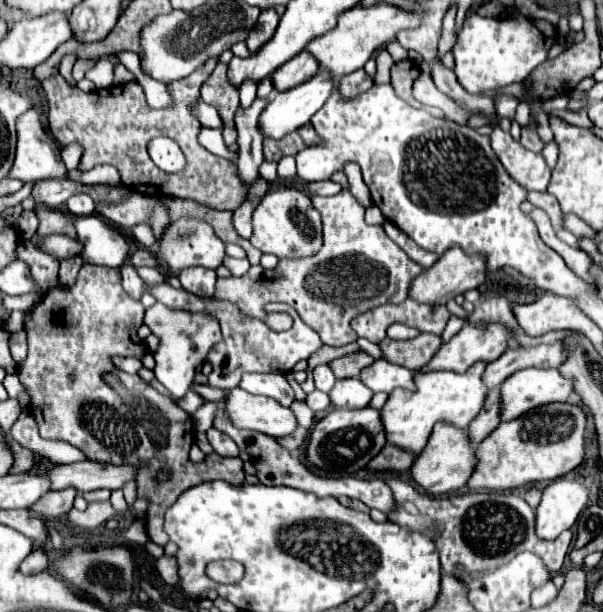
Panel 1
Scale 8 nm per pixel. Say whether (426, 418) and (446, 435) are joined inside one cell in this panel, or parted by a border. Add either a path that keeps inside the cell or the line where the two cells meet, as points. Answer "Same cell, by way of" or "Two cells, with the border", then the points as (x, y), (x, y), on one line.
Two cells, with the border (415, 455), (422, 452), (437, 423), (446, 423), (459, 429), (467, 428)

